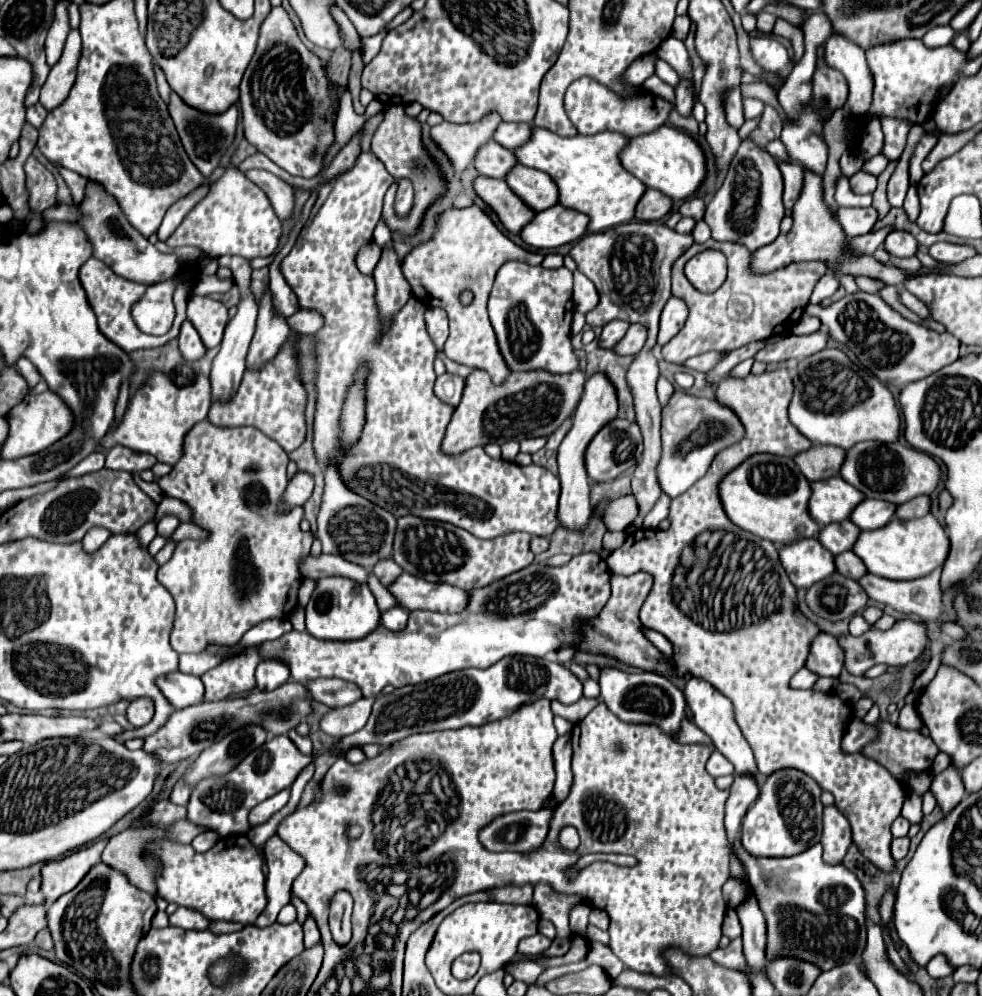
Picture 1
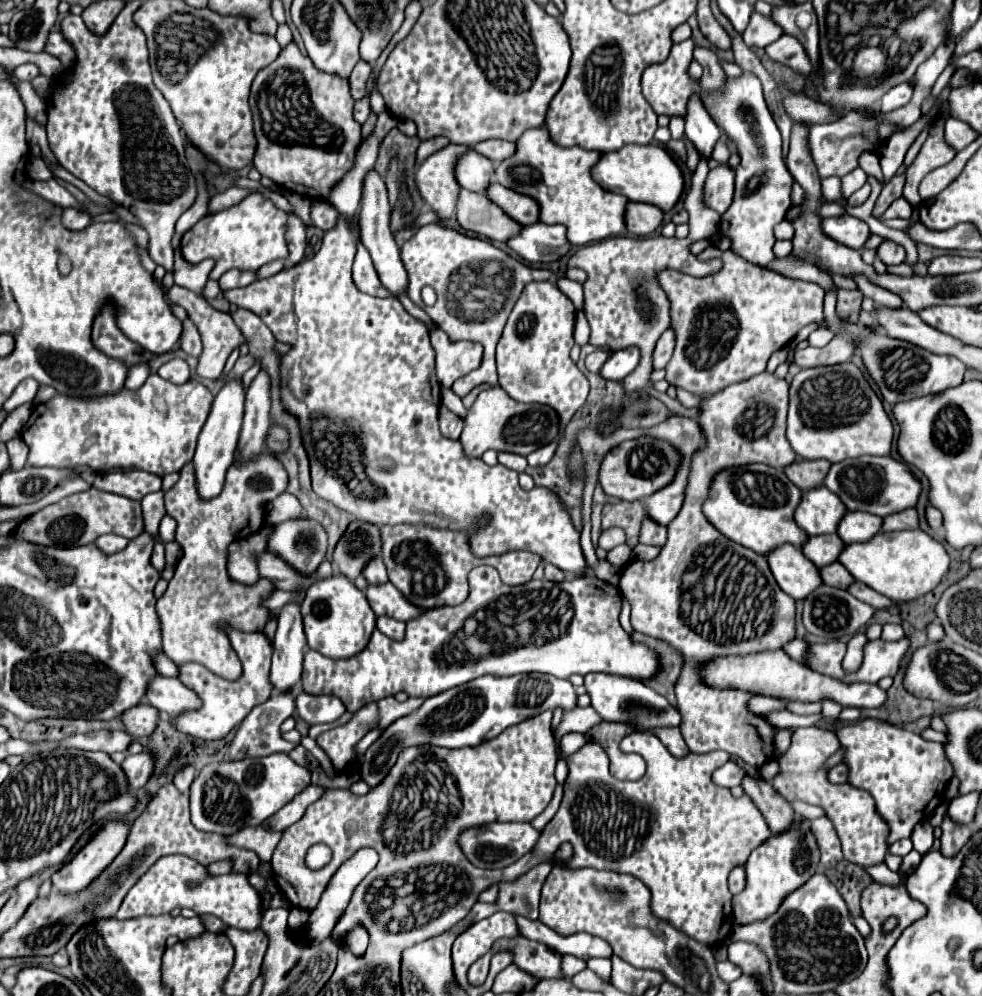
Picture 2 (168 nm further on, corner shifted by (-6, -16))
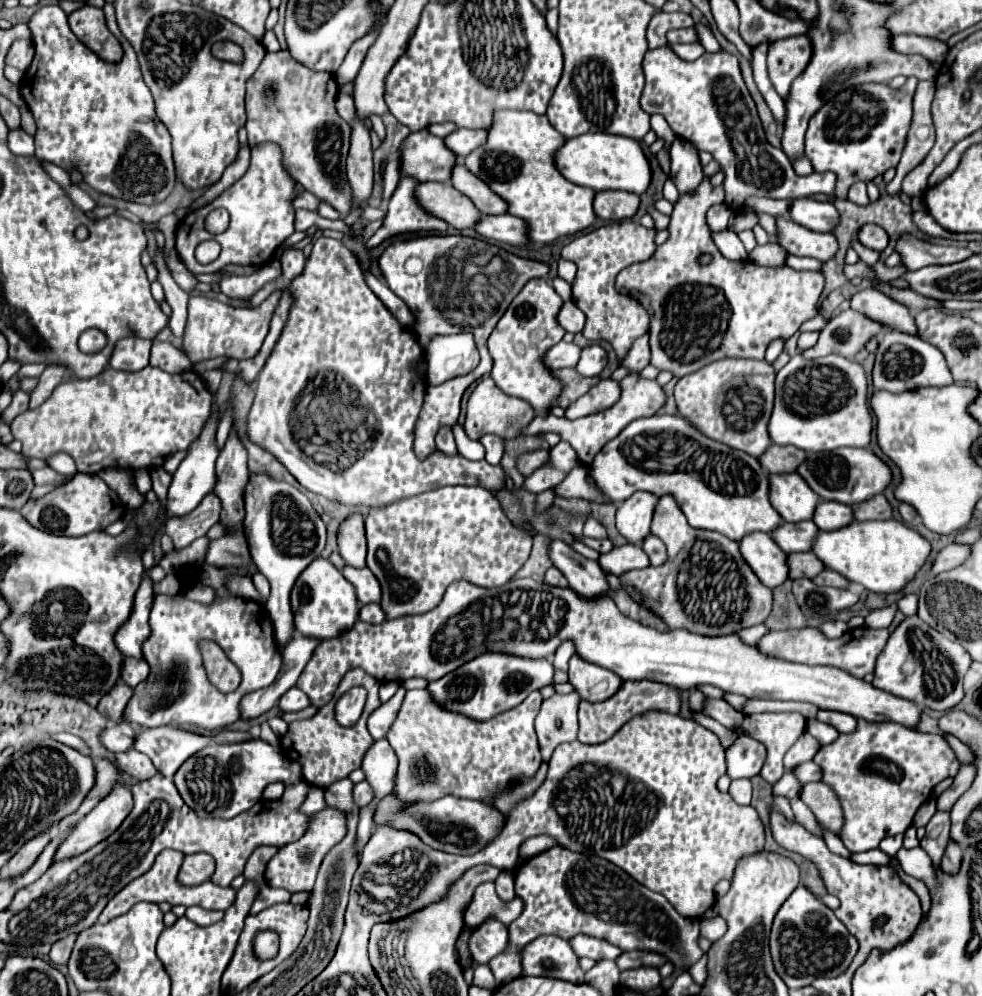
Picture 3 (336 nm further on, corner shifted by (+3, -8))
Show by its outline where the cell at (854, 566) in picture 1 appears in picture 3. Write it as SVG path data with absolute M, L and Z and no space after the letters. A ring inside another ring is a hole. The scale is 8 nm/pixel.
M804 552L804 554L788 554L788 564L790 564L790 578L816 578L826 566L814 552Z

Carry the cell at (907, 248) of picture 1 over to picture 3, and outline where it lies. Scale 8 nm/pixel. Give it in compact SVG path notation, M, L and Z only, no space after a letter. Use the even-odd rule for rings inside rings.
M876 224L862 226L862 228L860 228L860 234L858 234L858 240L860 240L866 248L872 248L872 250L876 250L876 252L882 252L882 250L888 246L888 234L886 234L886 230L878 228Z

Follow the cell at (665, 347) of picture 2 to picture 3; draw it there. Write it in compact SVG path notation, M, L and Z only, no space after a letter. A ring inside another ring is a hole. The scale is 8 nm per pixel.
M644 334L644 336L640 336L640 338L634 342L634 346L630 348L628 356L626 356L624 362L622 362L628 370L640 372L644 366L650 364L650 344L648 344L648 340L650 340L650 336Z

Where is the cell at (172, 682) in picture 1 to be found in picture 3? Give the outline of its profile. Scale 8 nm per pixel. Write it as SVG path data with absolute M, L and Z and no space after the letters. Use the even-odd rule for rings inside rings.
M126 658L126 664L122 666L122 680L130 688L136 688L140 682L148 680L148 676L150 676L150 666L146 660L128 660Z

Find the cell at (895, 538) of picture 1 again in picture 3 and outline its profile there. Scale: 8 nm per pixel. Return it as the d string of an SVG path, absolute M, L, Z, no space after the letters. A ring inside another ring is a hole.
M898 520L852 522L834 532L820 532L812 548L826 568L836 570L850 582L862 584L872 592L900 592L926 564L930 550L926 538Z

